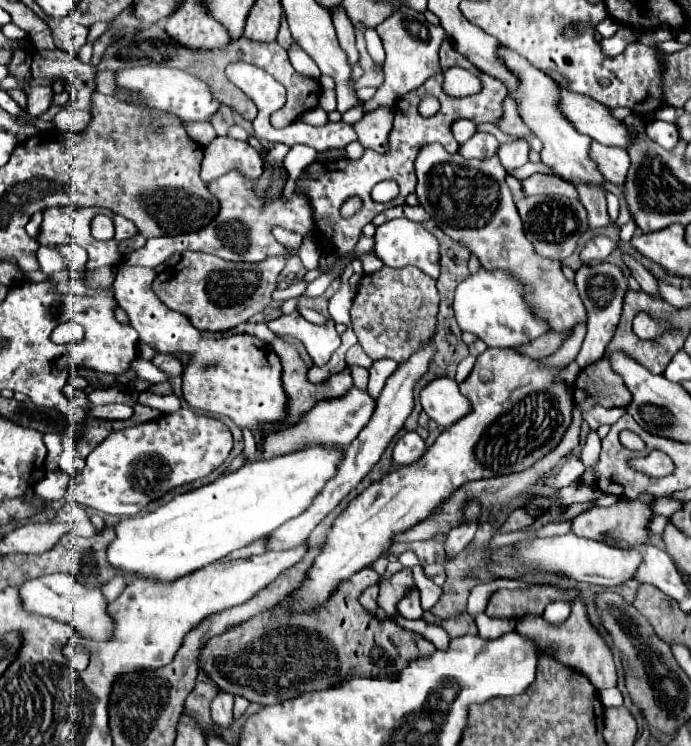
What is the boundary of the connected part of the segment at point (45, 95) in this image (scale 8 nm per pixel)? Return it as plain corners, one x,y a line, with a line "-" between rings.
25,85
23,91
27,95
25,113
29,117
37,119
41,113
45,113
49,109
51,99
53,99
53,91
47,85

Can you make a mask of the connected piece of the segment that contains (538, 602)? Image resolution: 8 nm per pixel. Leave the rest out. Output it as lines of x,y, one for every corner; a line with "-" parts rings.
533,585
531,589
525,591
501,589
491,595
485,613
489,617
499,617
499,619
519,619
529,613
543,615
545,605
549,605
551,601
557,599
571,601
575,595
577,591
557,591
547,585

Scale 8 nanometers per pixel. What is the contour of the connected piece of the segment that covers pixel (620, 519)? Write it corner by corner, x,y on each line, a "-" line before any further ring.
639,497
639,501
619,499
611,507
593,507
571,519
571,531
579,537
607,541
607,545
643,545
647,543
647,523
653,517
653,497

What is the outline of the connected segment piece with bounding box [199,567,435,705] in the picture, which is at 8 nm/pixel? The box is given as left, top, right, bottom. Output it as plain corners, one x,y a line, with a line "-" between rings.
363,567
359,573
355,573
351,579
339,583
327,603
321,605
321,609
311,613
291,613
289,609
289,597
283,603
277,603
273,609
267,609
265,613
251,617
249,621
243,621
239,625
229,627
219,637
213,637
203,647
203,657
199,657
199,667
217,683
219,689
241,695
249,699
251,703
259,705
275,705
285,699
293,699
307,691
319,691
327,687
339,685
339,661
341,661
341,681
357,677
385,677
391,673
397,673
403,669
411,659
431,655
435,651
435,645
427,641
425,637
405,631
397,627
393,621
377,621
375,615
371,615
367,609
359,603
359,593
369,587
377,585
379,575
371,567

